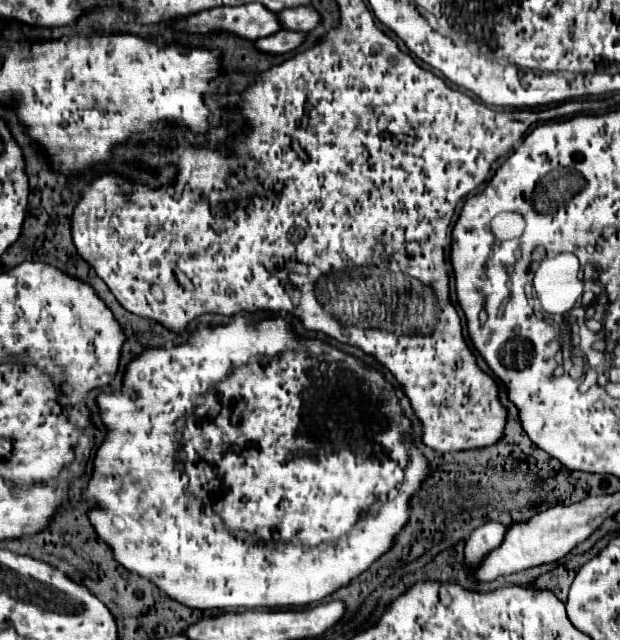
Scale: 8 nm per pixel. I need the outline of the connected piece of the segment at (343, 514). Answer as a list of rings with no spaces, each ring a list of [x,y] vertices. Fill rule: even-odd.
[[[240,313],[226,325],[210,325],[210,323],[196,325],[190,337],[184,343],[174,345],[172,349],[146,347],[140,355],[130,359],[130,363],[126,365],[122,385],[118,389],[104,391],[96,397],[106,435],[96,451],[92,477],[84,491],[84,497],[88,503],[88,519],[92,527],[96,527],[96,535],[100,535],[100,539],[104,539],[108,547],[112,547],[114,559],[120,565],[124,565],[126,571],[134,571],[136,575],[152,581],[164,595],[168,595],[170,599],[190,609],[228,611],[228,609],[290,607],[290,605],[302,607],[302,605],[322,601],[324,597],[332,595],[340,587],[346,587],[352,579],[368,571],[368,567],[372,567],[374,561],[378,561],[384,553],[390,551],[392,541],[396,541],[396,535],[406,527],[410,519],[410,499],[416,491],[421,489],[423,481],[431,473],[427,459],[417,448],[408,439],[405,439],[406,445],[404,445],[404,438],[407,437],[402,437],[402,435],[407,436],[404,433],[410,431],[412,424],[408,418],[404,417],[404,411],[400,407],[394,387],[392,391],[386,391],[386,385],[388,385],[386,375],[380,369],[366,365],[362,359],[356,359],[354,355],[344,353],[342,349],[330,343],[298,335],[294,331],[294,325],[280,315],[264,317],[260,319],[260,323],[252,323],[250,315]],[[148,355],[156,355],[156,363],[152,363]],[[186,411],[192,413],[192,419],[184,419],[186,421],[184,433],[182,433],[177,449],[177,427],[174,421]],[[228,455],[230,457],[234,455],[232,459],[234,479],[228,479],[228,477],[222,479],[220,467],[216,467]],[[190,495],[200,495],[200,499],[190,497]],[[240,531],[250,537],[250,543],[248,543],[248,537],[244,541],[234,535]]]

